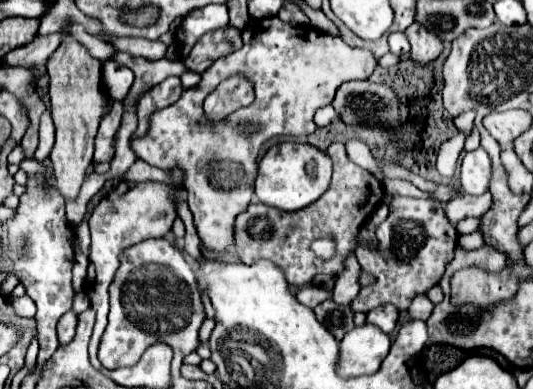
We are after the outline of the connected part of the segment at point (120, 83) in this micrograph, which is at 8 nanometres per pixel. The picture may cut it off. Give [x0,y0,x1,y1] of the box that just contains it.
[103,62,135,102]

